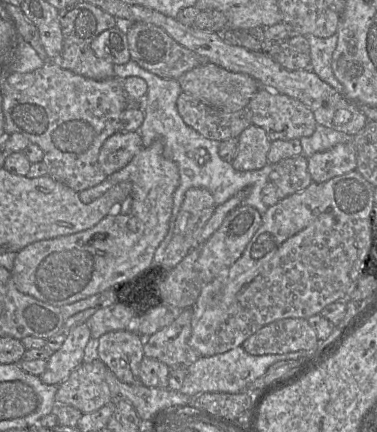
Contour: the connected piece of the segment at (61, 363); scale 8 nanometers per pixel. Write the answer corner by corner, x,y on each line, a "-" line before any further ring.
86,322
72,327
66,332
62,346
52,352
44,372
39,376
47,385
59,385
81,363
87,360
87,344
91,339

